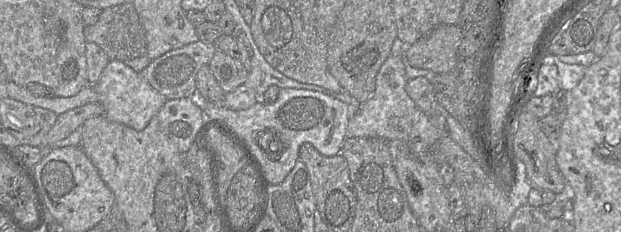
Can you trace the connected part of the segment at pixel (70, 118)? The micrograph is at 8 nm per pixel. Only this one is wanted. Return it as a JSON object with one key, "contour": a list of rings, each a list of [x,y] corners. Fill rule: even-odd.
{"contour":[[[98,103],[86,104],[58,115],[55,124],[43,138],[40,148],[48,150],[53,145],[81,128],[92,117],[103,115],[103,108]]]}

